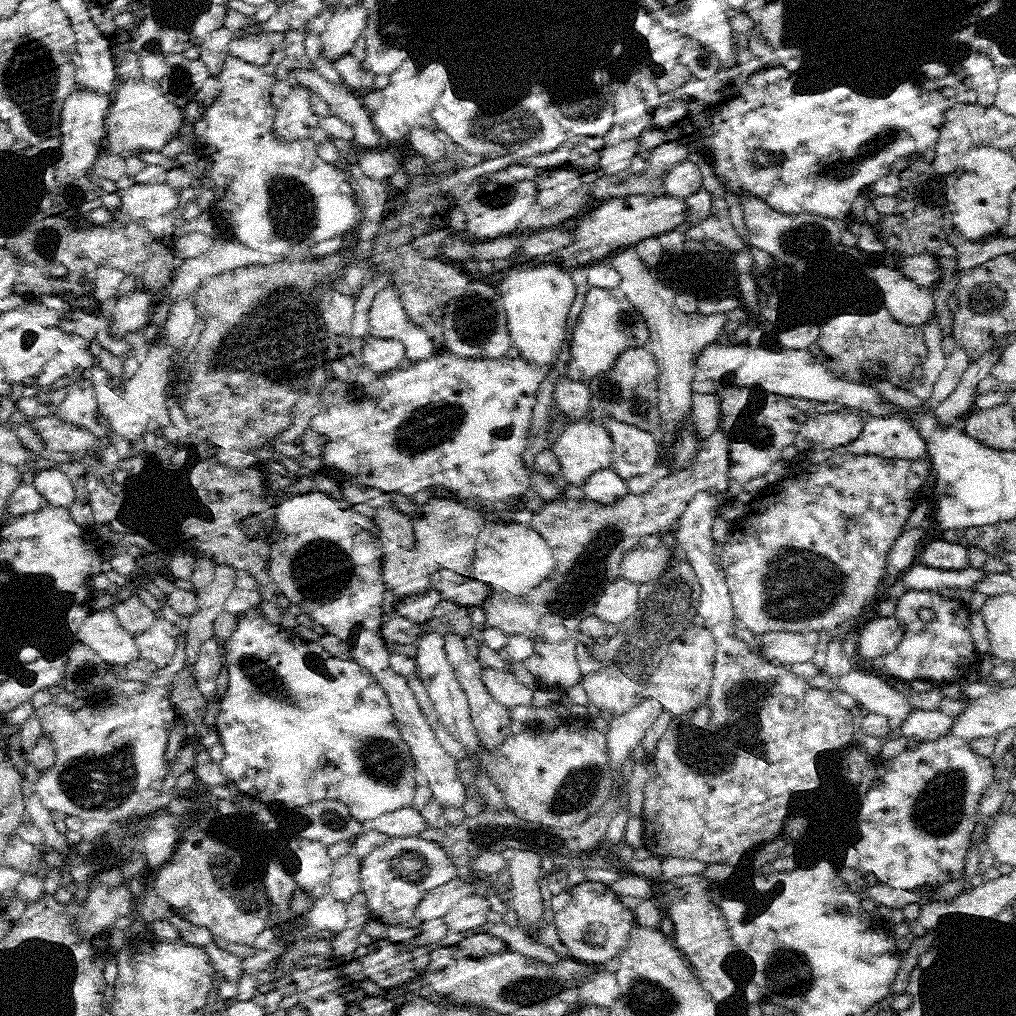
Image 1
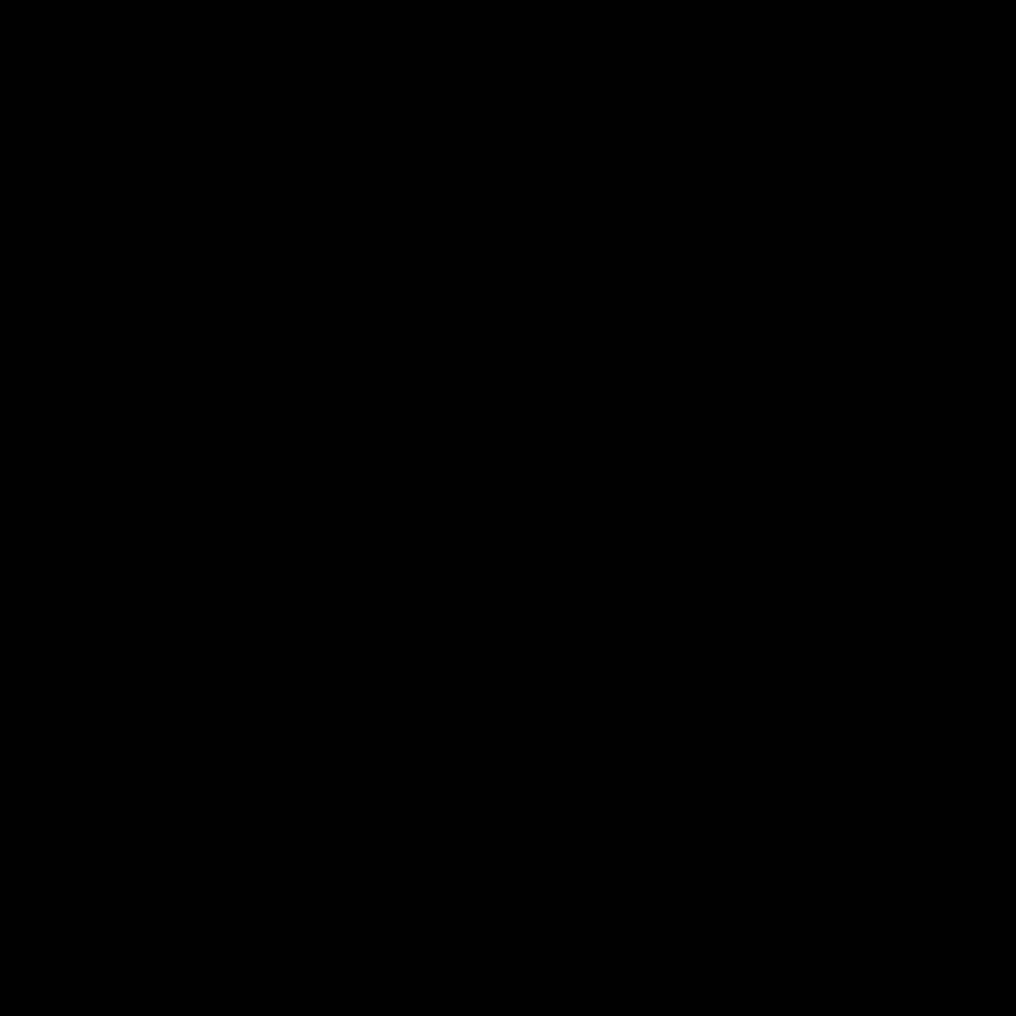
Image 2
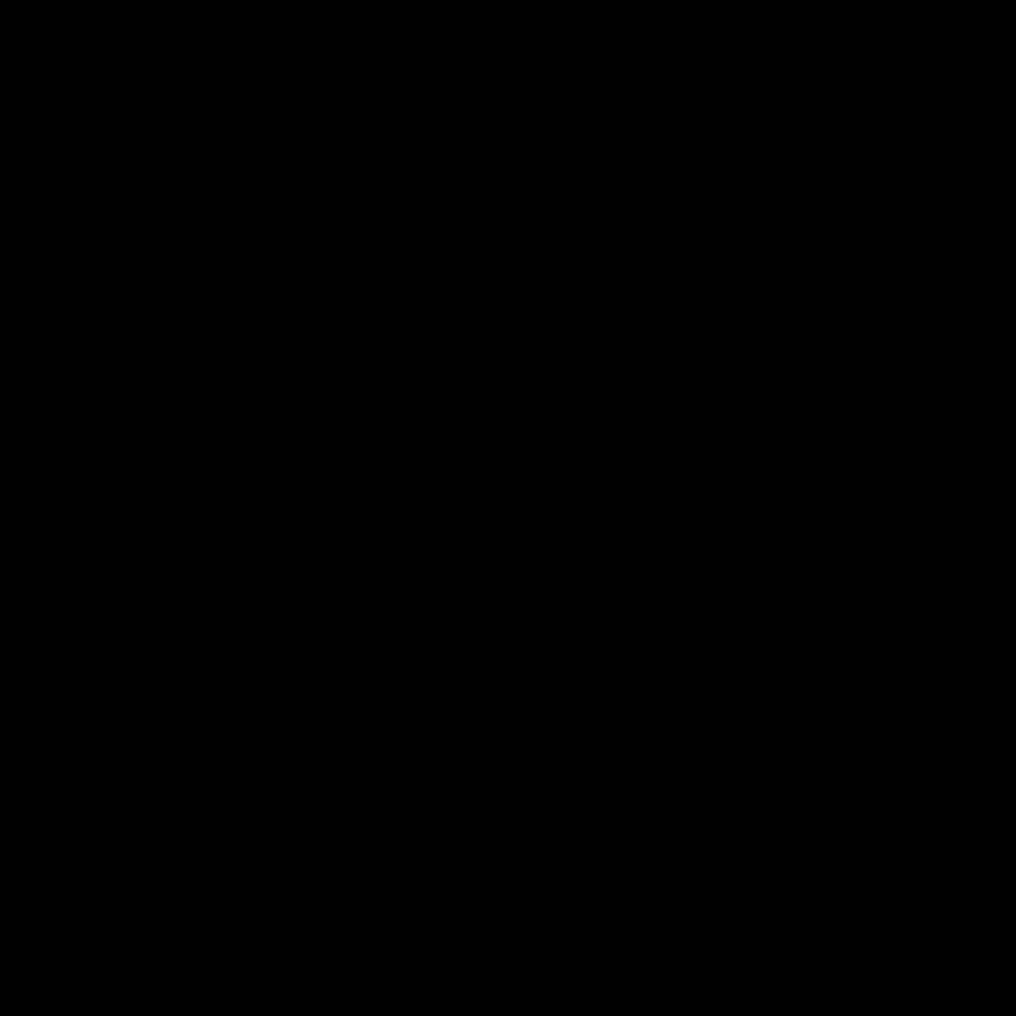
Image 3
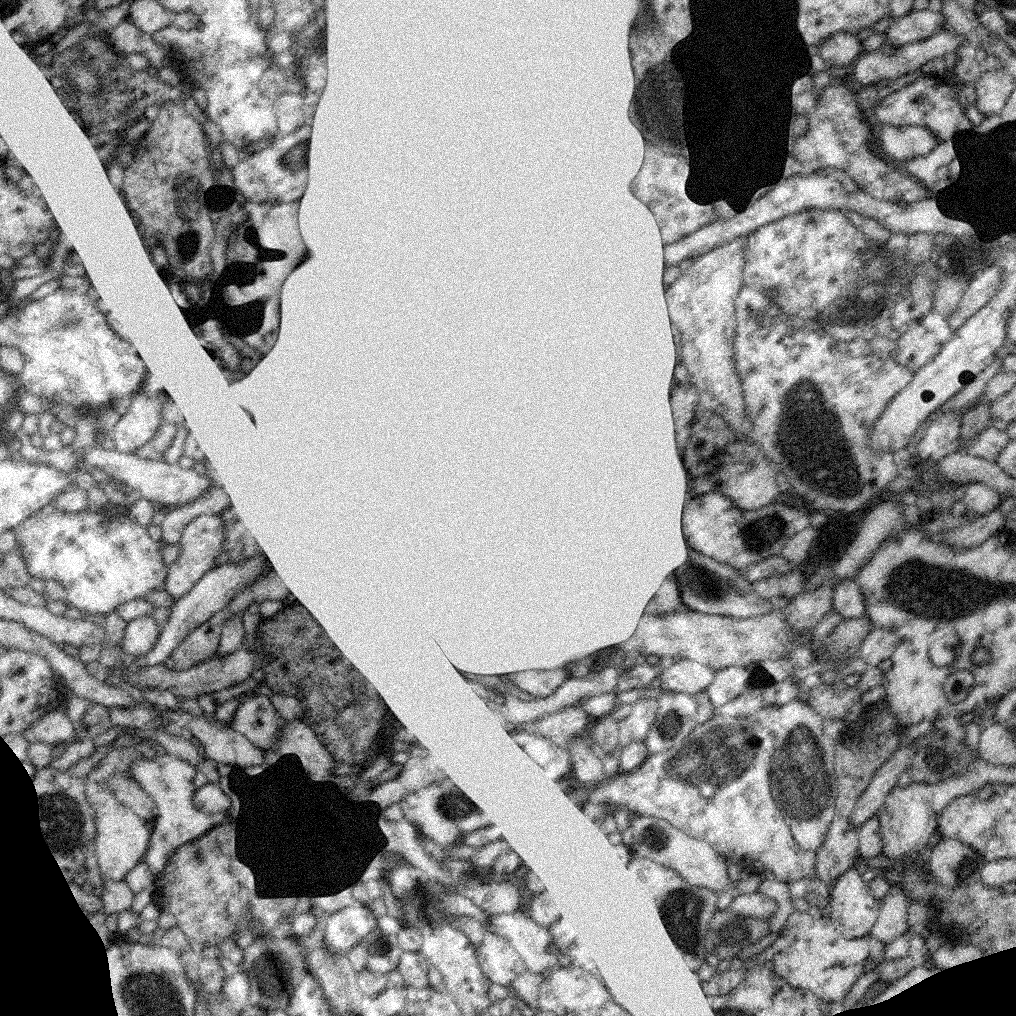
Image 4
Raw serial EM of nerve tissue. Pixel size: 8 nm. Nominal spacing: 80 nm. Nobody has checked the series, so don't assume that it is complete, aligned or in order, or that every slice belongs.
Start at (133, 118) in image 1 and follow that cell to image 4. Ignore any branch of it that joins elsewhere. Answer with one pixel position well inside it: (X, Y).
(344, 927)

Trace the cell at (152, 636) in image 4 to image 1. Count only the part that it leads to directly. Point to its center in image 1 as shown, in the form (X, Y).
(53, 486)

